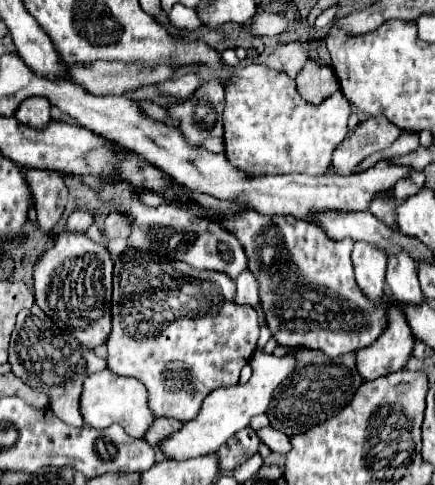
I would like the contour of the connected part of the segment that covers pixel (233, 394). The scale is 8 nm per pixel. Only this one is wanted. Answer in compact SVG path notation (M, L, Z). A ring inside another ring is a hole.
M255 351L249 365L253 367L253 375L251 375L249 383L211 391L207 395L207 399L203 401L203 407L201 407L197 419L193 419L191 423L183 423L181 431L177 431L175 435L171 435L171 439L165 439L159 445L159 449L163 449L163 453L167 457L189 459L189 457L201 457L201 455L213 453L227 439L231 439L237 431L247 429L253 417L267 413L275 389L295 371L297 355L295 353L285 353L285 355L277 357L277 355L267 355L263 351Z

